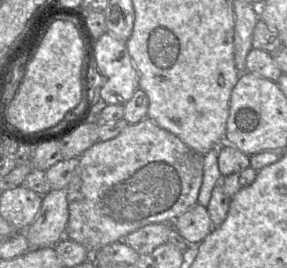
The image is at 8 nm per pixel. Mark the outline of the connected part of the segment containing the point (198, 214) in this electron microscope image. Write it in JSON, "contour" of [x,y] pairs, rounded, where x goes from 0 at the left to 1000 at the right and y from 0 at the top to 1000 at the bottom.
{"contour":[[[690,757],[617,810],[599,836],[669,918],[693,914],[742,858],[721,772]]]}

